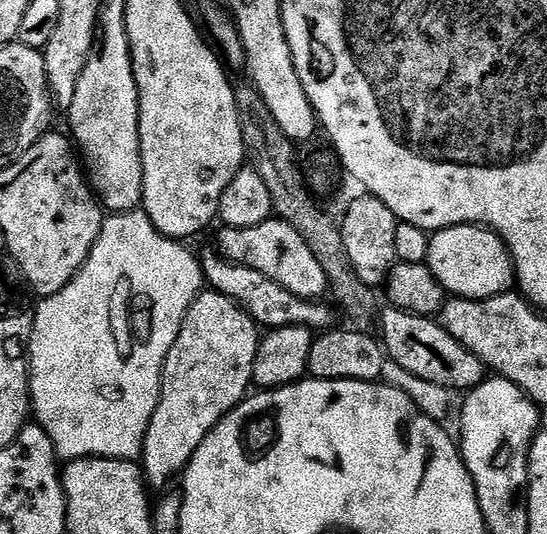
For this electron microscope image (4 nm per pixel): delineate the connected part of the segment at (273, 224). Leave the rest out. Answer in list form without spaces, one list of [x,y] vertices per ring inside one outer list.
[[[272,218],[261,222],[261,226],[245,226],[244,228],[220,227],[217,251],[224,260],[249,266],[249,270],[261,270],[265,278],[277,282],[277,286],[285,286],[289,294],[297,294],[297,298],[317,300],[328,295],[329,289],[325,270],[317,263],[317,257],[305,238],[289,226],[289,222]]]

